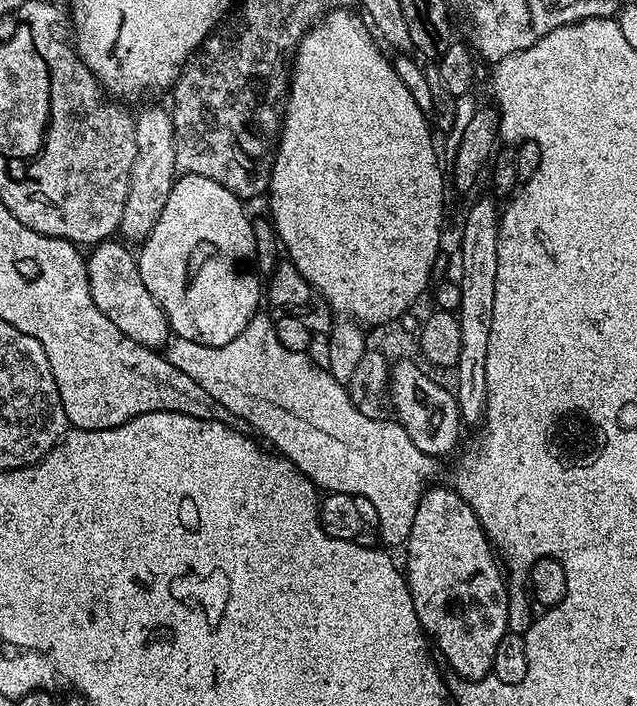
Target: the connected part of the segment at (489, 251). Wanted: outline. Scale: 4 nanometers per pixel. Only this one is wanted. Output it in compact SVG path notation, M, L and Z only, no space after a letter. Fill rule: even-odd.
M480 200L468 212L464 229L460 232L461 306L458 319L461 328L461 350L454 367L456 386L454 395L458 402L460 419L465 425L479 425L486 406L486 342L490 334L490 318L494 318L494 290L498 278L498 234L501 217L492 200Z

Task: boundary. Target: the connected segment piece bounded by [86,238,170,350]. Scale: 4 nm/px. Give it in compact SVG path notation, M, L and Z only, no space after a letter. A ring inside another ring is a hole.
M109 238L100 241L87 253L86 263L92 282L92 296L96 305L106 314L106 318L110 318L110 322L114 322L114 326L118 326L118 330L122 330L126 338L134 338L134 342L142 346L160 350L170 339L168 315L164 313L154 294L146 290L137 257L133 249L132 252L130 249L132 248L125 246L119 239Z

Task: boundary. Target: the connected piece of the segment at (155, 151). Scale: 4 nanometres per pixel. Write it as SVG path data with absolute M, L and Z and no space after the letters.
M152 106L140 114L138 112L135 121L136 152L134 164L131 166L130 187L127 191L126 204L123 206L118 229L121 237L125 241L130 240L128 242L132 244L141 243L152 232L178 174L174 166L174 134L171 113L166 108L164 110L158 106Z

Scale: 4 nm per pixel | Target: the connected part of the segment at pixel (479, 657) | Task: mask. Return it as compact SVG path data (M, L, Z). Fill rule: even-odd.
M429 487L420 497L420 505L412 519L412 529L406 541L406 579L414 602L414 614L418 614L418 622L435 651L444 655L445 662L452 667L451 671L463 680L483 680L491 673L498 642L502 642L504 635L510 631L508 592L504 589L505 573L498 563L490 537L484 533L480 519L468 501L463 500L459 492L448 488Z

